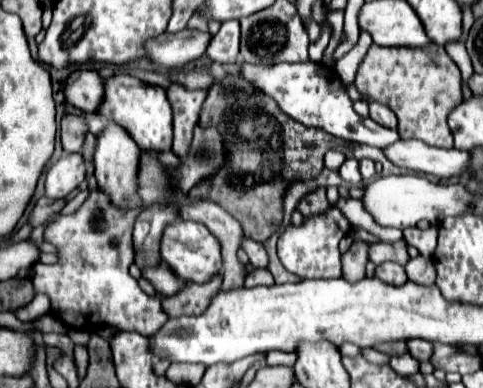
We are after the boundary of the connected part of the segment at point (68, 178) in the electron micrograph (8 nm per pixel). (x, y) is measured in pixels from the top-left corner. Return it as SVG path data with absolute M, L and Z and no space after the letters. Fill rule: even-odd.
M81 153L63 155L49 171L45 179L45 195L51 199L65 199L85 179L85 161Z

